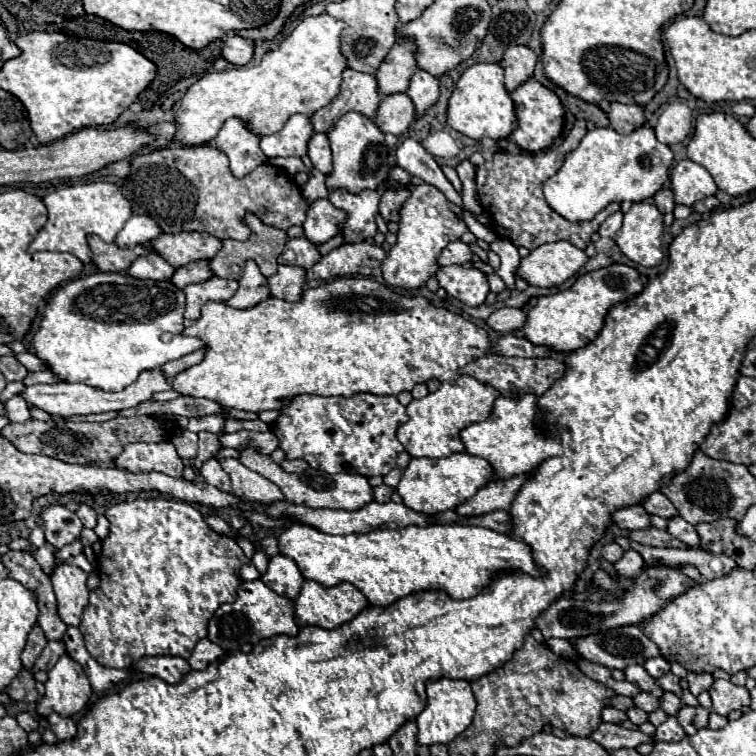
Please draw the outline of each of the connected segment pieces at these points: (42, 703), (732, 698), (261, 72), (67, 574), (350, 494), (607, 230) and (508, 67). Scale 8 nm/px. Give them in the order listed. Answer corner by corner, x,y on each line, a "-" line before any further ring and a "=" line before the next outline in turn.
63,655
55,667
49,671
45,683
45,695
37,701
37,713
47,717
57,713
61,717
71,717
85,707
93,689
85,671
69,655
=
715,679
709,693
711,693
711,699
713,699
713,705
711,705
709,713
729,715
731,711
749,705
749,689
747,687
737,687
731,681
=
327,13
317,15
317,17
305,17
297,25
297,29
279,45
279,49
263,55
259,67
257,65
255,67
233,67
229,71
205,73
183,95
181,107
177,109
175,119
173,119
173,123
177,125
175,139
183,145
209,143
217,137
221,125
229,117
241,119
247,125
247,129
253,131
255,135
271,135
271,133
281,131
285,121
295,113
311,117
317,109
321,109
329,101
333,101
333,97
337,97
337,93
339,93
341,73
347,69
345,57
341,53
341,31
343,31
343,27
345,27
343,21
337,21
335,17
331,17
=
59,565
51,575
51,585
57,597
57,611
65,625
79,625
83,607
89,603
89,589
85,585
87,573
73,565
=
245,447
239,449
239,457
237,457
245,467
249,467
251,471
259,473
261,477
269,479
271,483
275,483
283,495
285,501
293,503
293,505
305,505
311,509
345,509
345,511
355,511
361,509
363,505
373,501
373,489
369,487
367,479
363,475
355,475
355,473
337,473
337,475
329,475
321,469
307,469
303,473
285,473
281,469
281,465
277,465
273,461
271,455
263,455
257,447
=
622,211
610,215
600,226
598,233
601,237
614,238
617,231
621,228
622,220
=
513,45
503,55
503,71
505,71
505,89
513,91
533,75
533,67
537,63
537,55
525,45

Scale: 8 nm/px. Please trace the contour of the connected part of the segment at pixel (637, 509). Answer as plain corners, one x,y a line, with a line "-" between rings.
643,505
623,507
623,509
615,511
611,519
613,519
613,523
619,525
621,529
629,529
629,531
633,531
633,529
649,529
649,527
651,527
651,523
649,523
651,515
645,513

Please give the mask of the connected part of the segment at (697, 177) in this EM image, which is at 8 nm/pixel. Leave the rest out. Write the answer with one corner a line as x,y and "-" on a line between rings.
691,159
679,161
671,171
671,191
677,205
693,207
693,203
717,193
717,185
709,171

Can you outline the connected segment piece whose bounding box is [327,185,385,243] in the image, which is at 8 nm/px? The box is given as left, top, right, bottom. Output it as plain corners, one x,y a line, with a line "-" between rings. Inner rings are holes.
380,185
376,190
363,190
357,195
351,195
343,189
329,193
327,199
347,215
347,219
339,225
339,233
343,235
345,243
359,243
375,237
377,233
375,215
379,197
384,192
385,186

